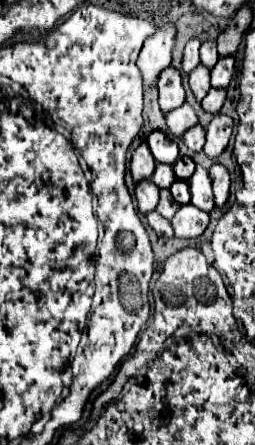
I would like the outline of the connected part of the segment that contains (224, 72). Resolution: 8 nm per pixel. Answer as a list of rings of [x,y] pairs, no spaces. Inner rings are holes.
[[[234,57],[218,59],[216,67],[212,69],[212,87],[214,89],[228,89],[230,81],[234,77]]]

